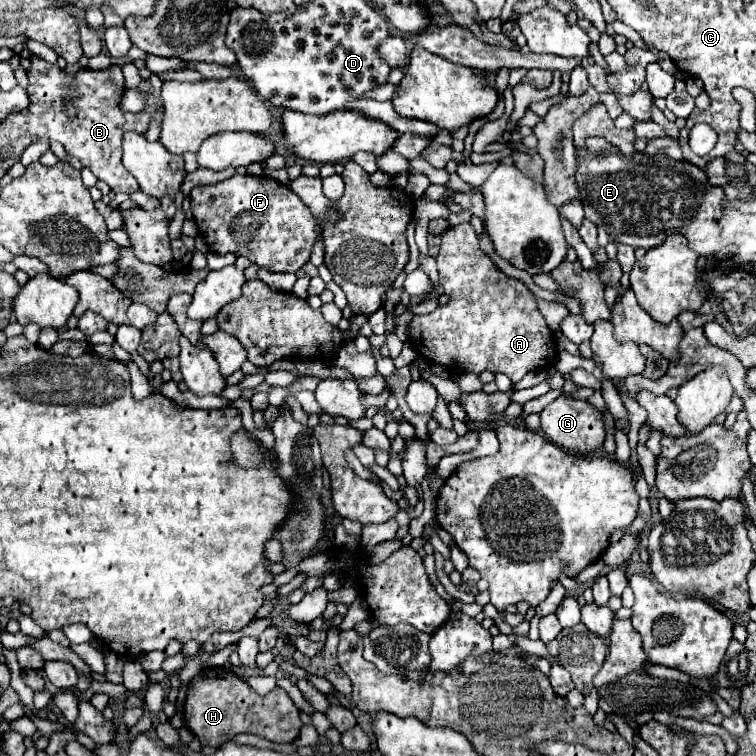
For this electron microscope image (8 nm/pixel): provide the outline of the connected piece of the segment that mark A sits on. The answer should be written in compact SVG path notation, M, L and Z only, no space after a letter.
M470 222L450 226L442 234L442 244L440 244L440 254L436 258L438 262L438 274L440 274L440 284L444 292L450 296L450 302L446 306L436 308L432 314L418 316L410 322L412 330L412 342L418 348L418 354L424 356L430 362L436 362L444 366L452 374L464 374L464 372L474 372L482 374L484 370L490 372L504 372L510 376L510 380L516 384L522 380L528 372L540 370L544 366L550 366L556 360L556 342L554 336L540 314L536 300L532 292L526 288L524 282L508 278L478 246L478 236L472 228Z

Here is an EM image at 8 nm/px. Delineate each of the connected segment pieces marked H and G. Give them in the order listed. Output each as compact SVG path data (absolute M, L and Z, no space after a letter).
M208 668L194 676L184 702L184 722L202 744L214 748L240 732L252 732L272 742L294 742L302 728L300 710L282 688L274 688L266 696L260 696L226 668Z
M558 396L552 404L548 404L542 410L542 430L544 434L558 444L560 448L572 452L572 454L590 454L596 448L602 446L606 438L606 426L604 426L604 416L598 412L590 402L578 402L566 396Z

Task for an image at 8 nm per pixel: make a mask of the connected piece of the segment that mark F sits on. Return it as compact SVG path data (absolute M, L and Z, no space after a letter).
M236 174L214 186L196 186L190 196L194 222L212 252L246 256L252 264L268 272L298 272L310 260L310 252L324 224L342 220L340 210L328 208L324 222L320 222L300 196L266 176Z

